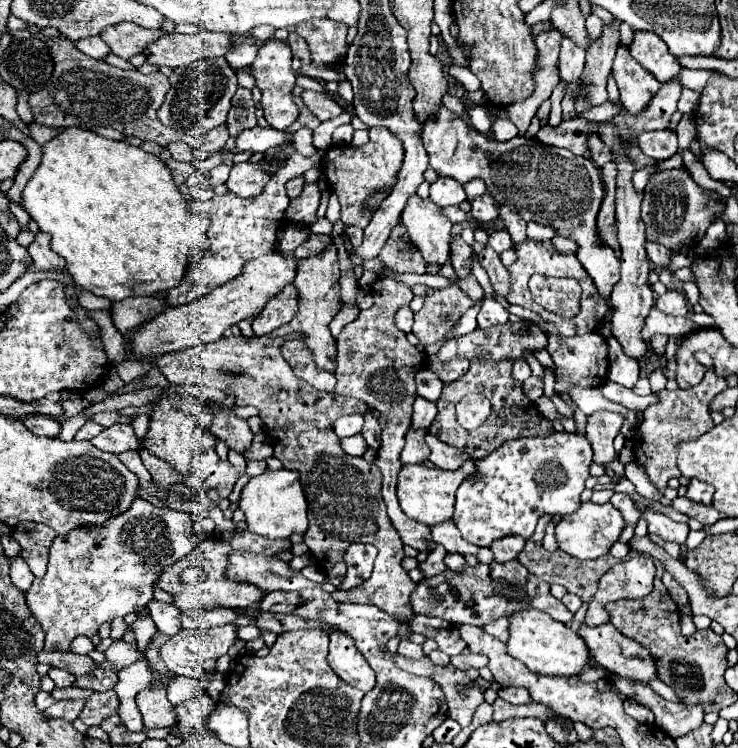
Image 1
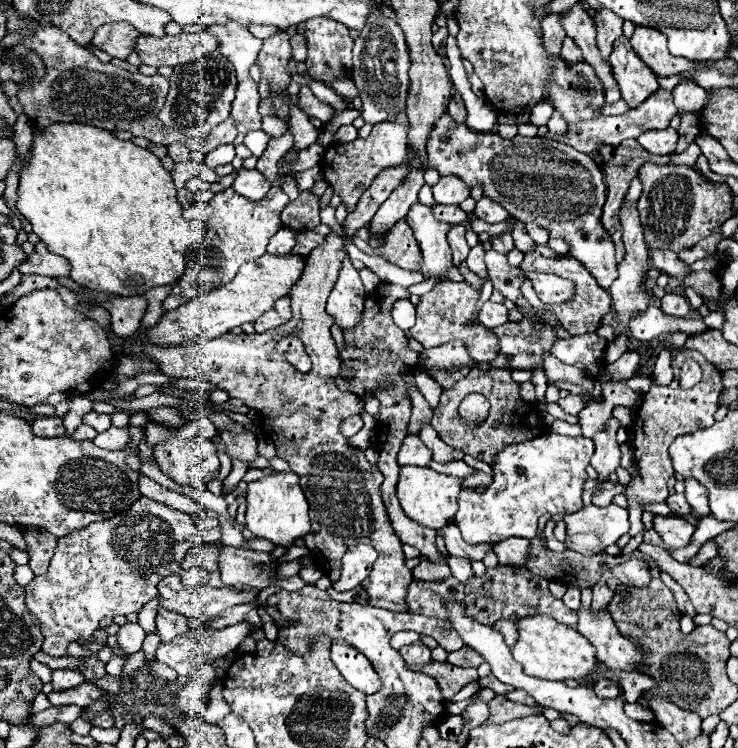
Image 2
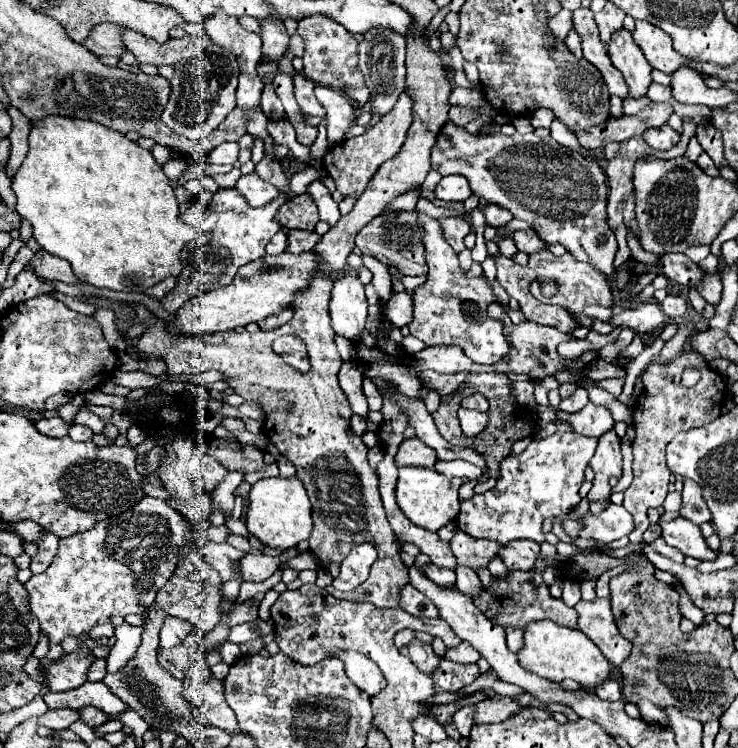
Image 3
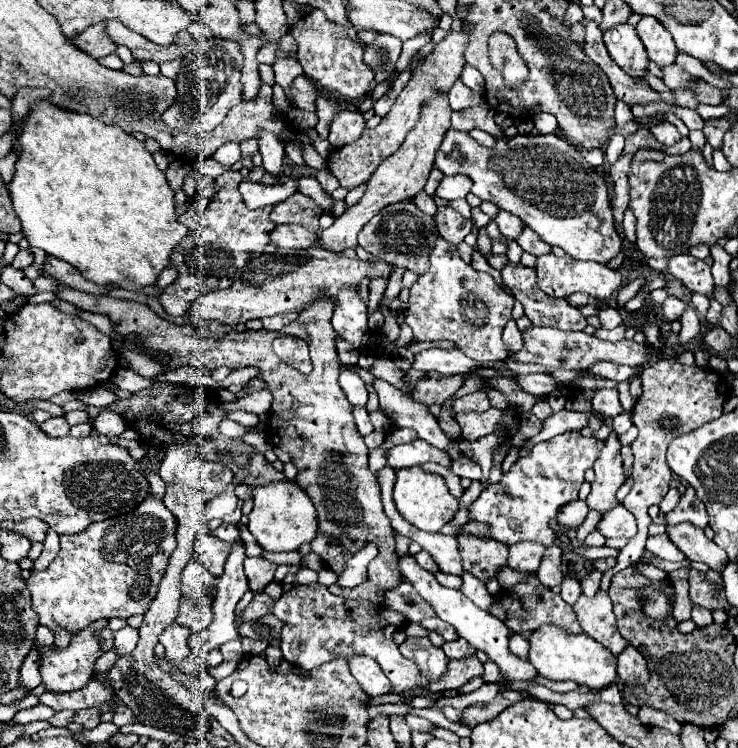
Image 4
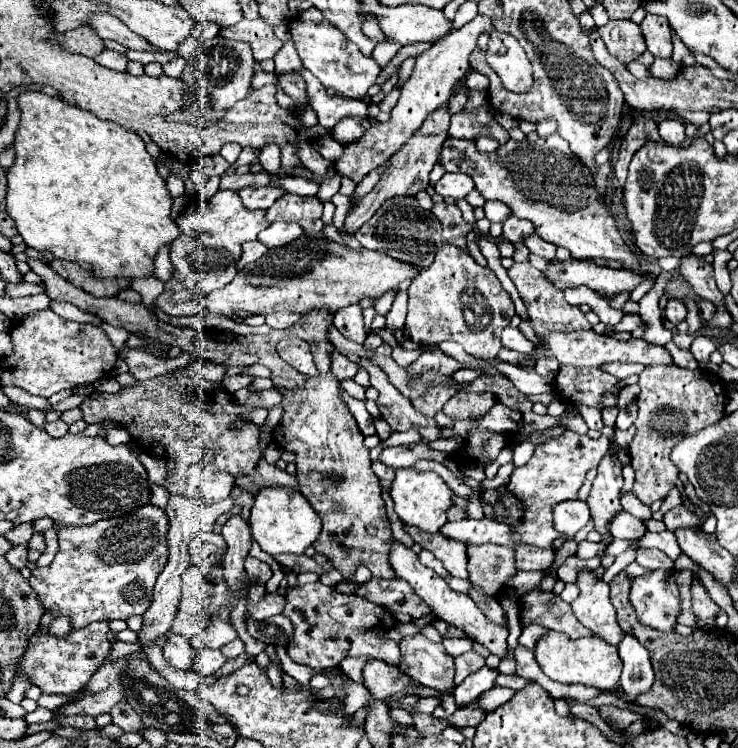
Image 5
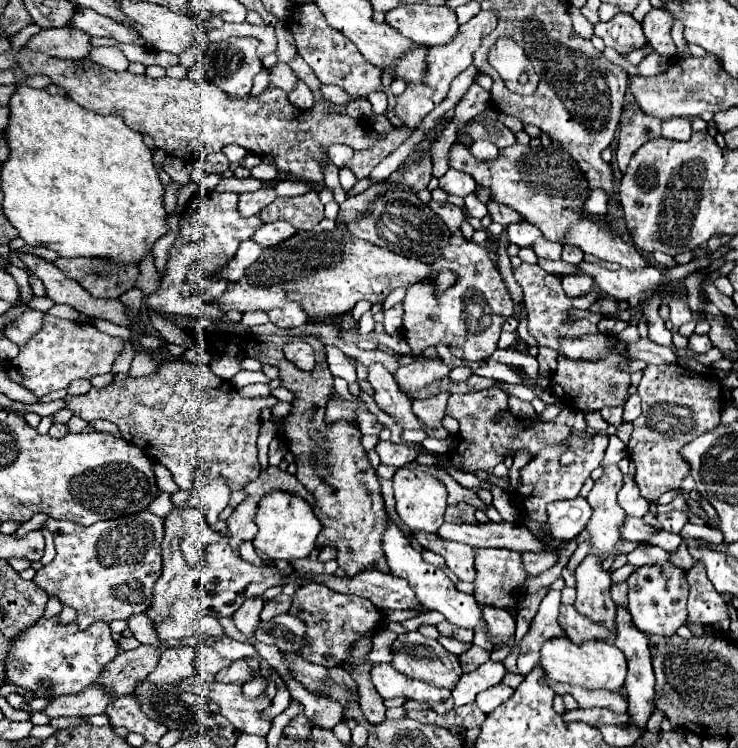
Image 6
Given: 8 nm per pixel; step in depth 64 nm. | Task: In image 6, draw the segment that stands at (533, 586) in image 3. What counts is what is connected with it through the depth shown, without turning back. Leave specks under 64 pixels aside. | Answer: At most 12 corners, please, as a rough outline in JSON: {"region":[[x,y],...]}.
{"region":[[562,606],[558,622],[574,644],[608,640],[612,632],[602,622]]}

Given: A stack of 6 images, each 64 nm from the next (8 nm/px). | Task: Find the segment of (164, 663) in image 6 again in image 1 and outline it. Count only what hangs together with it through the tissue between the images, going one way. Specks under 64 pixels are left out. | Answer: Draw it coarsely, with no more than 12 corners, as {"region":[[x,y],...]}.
{"region":[[148,604],[156,628],[174,636],[182,630],[180,610],[172,604]]}

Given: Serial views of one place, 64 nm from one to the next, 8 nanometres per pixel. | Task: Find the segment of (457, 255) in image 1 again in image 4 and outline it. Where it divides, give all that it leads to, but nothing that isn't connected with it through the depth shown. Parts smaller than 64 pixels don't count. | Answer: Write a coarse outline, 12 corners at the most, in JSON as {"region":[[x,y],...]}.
{"region":[[450,206],[436,212],[436,226],[444,240],[460,244],[472,224]]}

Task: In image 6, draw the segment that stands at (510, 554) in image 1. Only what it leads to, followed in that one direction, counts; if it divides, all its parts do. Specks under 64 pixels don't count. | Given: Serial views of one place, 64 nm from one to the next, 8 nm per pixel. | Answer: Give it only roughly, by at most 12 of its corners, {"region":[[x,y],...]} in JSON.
{"region":[[550,550],[522,554],[524,566],[532,576],[558,564]]}

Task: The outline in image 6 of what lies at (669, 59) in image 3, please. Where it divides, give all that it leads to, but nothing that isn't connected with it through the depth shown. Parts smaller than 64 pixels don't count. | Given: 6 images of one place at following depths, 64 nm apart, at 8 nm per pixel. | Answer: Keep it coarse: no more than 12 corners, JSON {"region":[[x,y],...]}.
{"region":[[652,8],[642,20],[646,40],[662,58],[676,56],[674,16]]}

